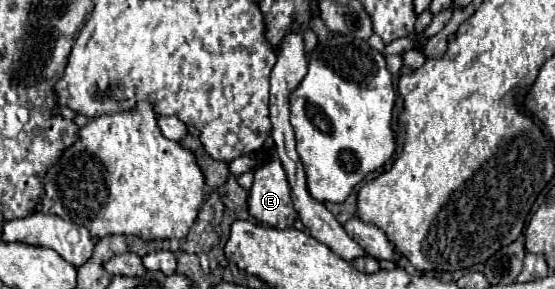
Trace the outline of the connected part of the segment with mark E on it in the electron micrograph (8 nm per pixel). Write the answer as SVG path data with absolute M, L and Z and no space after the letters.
M277 157L269 163L263 163L255 171L247 207L251 217L269 227L285 229L293 225L297 211L291 203L291 189L287 183L287 175Z

